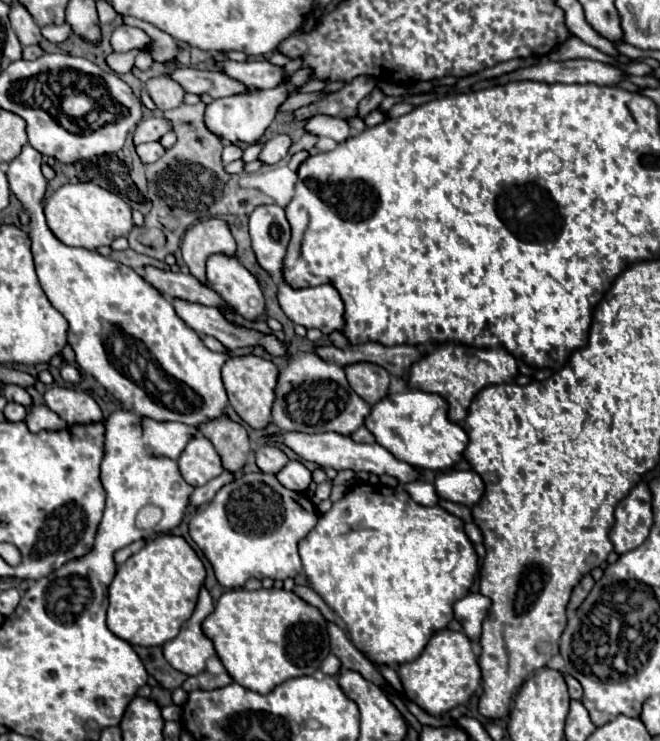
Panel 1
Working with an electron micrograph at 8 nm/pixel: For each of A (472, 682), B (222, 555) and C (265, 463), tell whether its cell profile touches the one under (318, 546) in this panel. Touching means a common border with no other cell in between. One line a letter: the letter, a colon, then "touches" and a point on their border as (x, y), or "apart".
A: touches (422, 649)
B: touches (301, 539)
C: apart

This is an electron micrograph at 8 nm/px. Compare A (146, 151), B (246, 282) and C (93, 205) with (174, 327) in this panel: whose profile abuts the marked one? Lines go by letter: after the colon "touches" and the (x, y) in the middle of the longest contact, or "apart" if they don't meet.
A: apart
B: apart
C: touches (57, 237)

